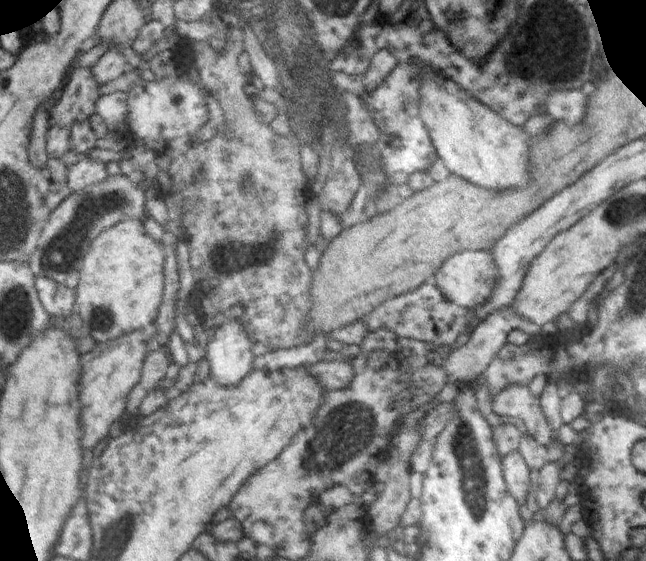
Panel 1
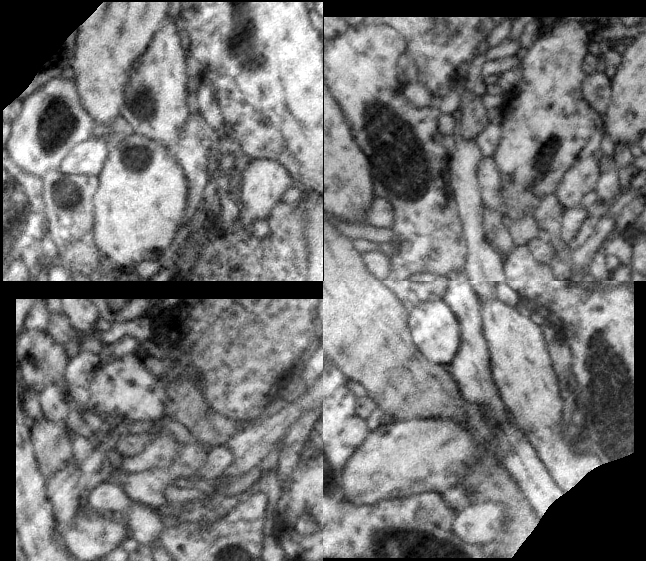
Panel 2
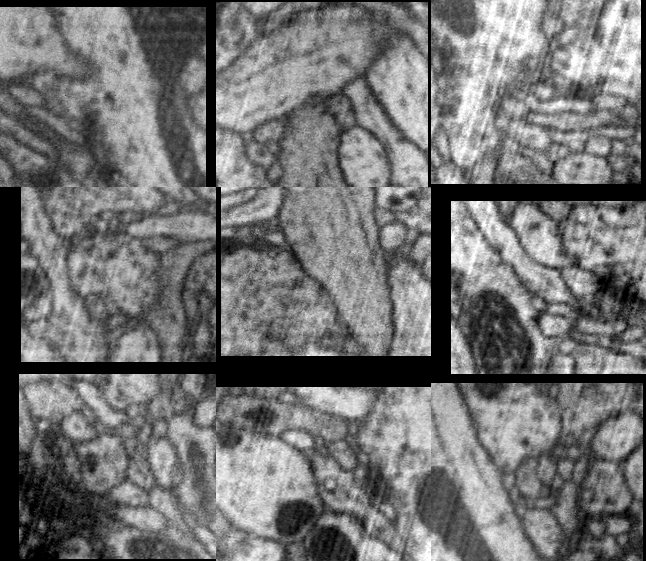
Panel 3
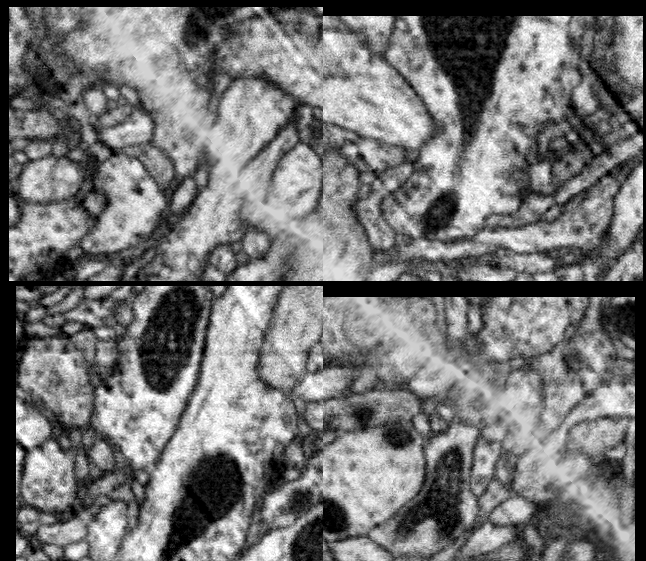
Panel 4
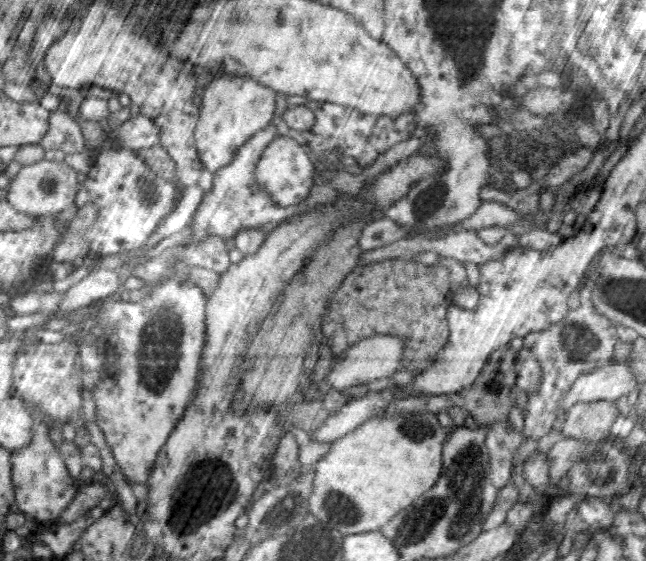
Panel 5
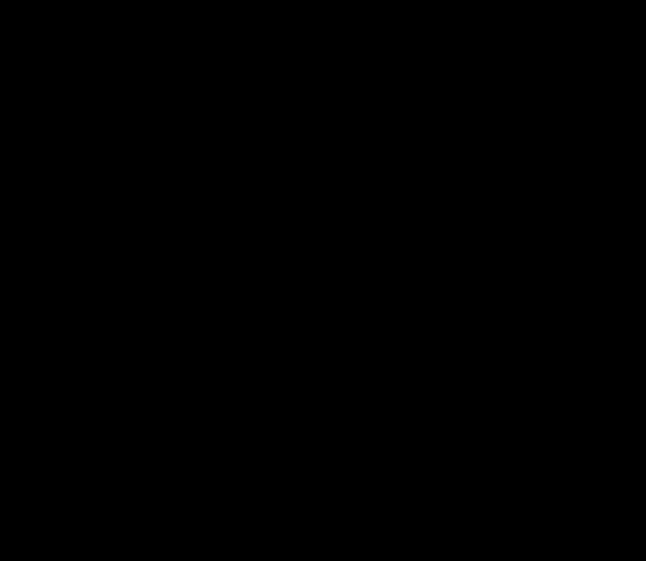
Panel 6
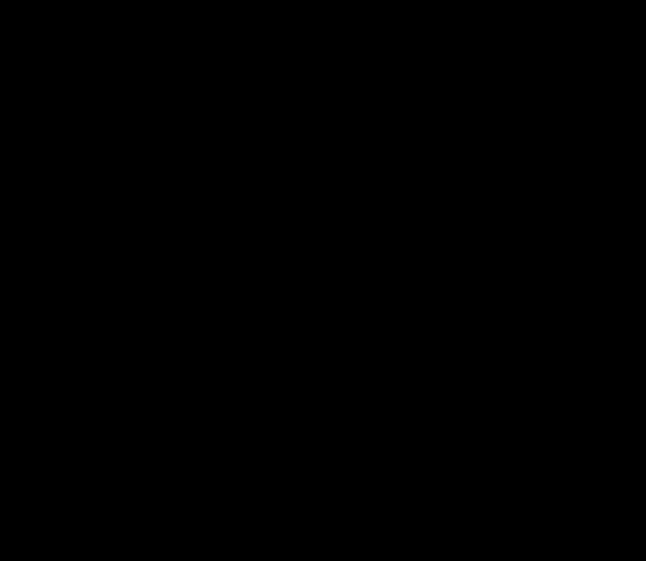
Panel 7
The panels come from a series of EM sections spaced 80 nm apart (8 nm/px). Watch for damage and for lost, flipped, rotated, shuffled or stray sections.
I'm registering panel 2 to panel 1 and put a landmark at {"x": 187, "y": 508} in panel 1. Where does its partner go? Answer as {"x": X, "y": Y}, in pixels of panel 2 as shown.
{"x": 286, "y": 20}

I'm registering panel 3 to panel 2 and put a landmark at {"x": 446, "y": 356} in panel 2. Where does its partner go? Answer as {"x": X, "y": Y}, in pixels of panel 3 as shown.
{"x": 354, "y": 128}

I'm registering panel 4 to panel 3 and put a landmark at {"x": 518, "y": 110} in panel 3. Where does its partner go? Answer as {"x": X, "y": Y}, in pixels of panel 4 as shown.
{"x": 124, "y": 111}

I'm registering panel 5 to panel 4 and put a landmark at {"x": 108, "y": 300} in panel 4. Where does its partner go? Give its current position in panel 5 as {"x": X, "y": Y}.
{"x": 100, "y": 303}

